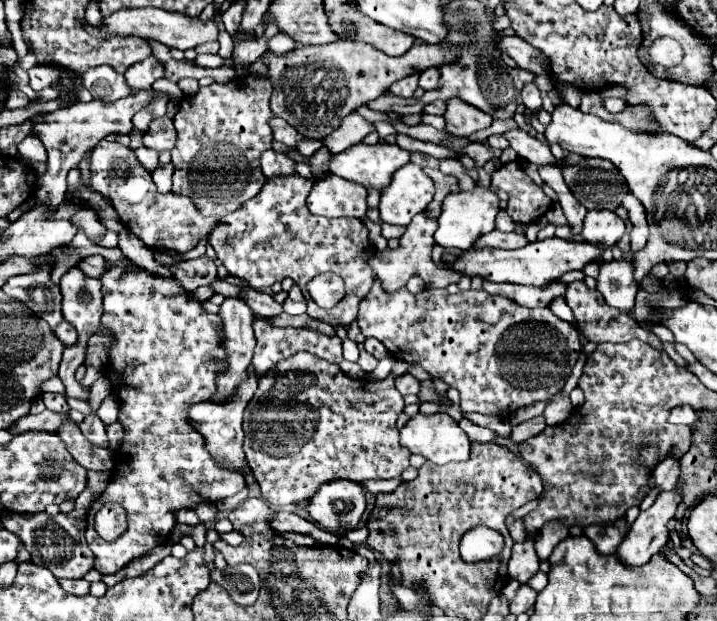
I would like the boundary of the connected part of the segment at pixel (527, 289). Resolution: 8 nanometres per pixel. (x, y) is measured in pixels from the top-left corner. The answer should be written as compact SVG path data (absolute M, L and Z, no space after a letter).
M483 282L483 290L489 294L503 294L511 298L513 302L527 306L527 308L537 308L537 306L549 306L557 296L565 296L565 286L563 282L551 282L547 288L535 288L535 286L519 286L519 284L495 284L495 282Z

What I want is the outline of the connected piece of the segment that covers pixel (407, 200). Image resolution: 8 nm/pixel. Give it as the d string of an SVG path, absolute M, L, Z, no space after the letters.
M411 162L405 164L381 192L381 222L407 226L415 214L427 208L427 204L433 200L433 192L433 182L423 168Z

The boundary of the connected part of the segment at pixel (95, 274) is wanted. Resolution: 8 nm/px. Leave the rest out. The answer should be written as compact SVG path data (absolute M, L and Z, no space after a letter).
M87 256L85 260L79 262L77 268L81 268L85 272L85 276L89 276L89 278L99 278L103 274L101 256Z

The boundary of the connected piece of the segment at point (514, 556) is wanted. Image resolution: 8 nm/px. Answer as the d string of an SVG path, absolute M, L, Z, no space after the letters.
M529 536L523 544L513 544L509 560L509 578L525 584L537 572L539 572L539 556L535 552L533 538Z

